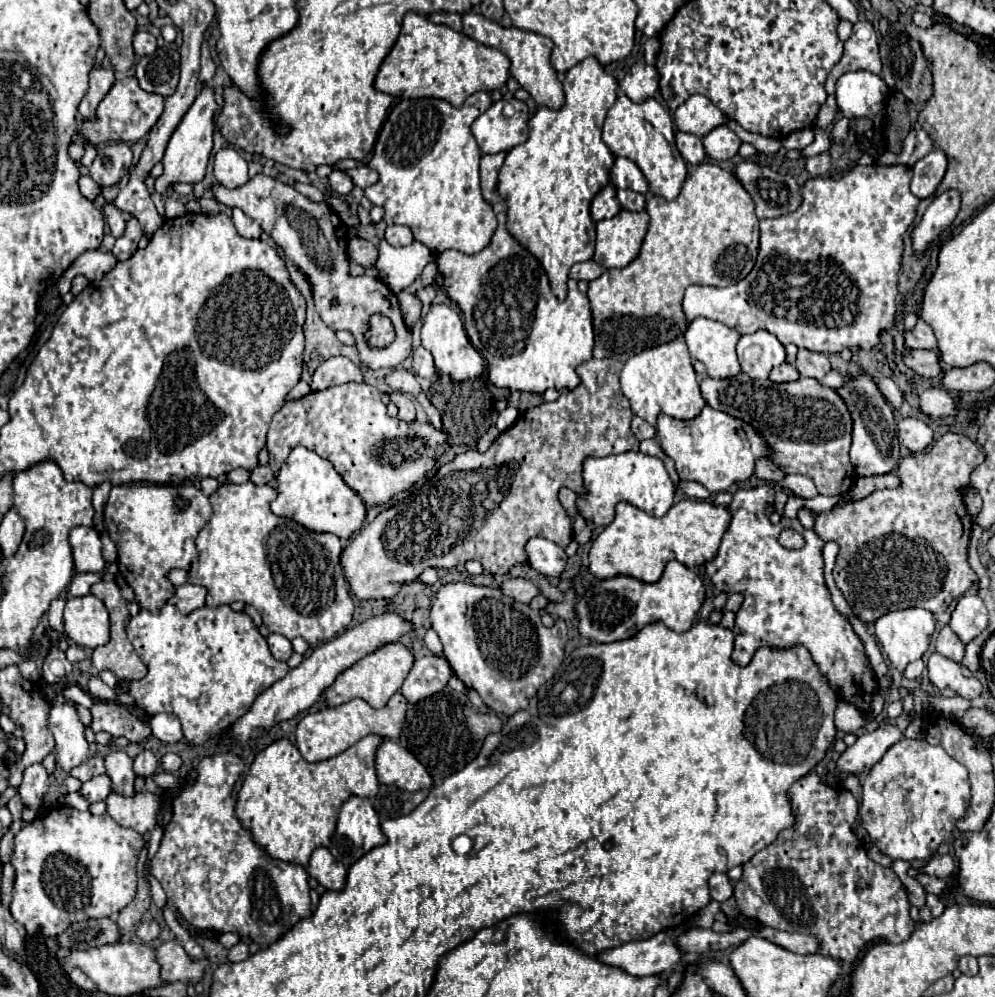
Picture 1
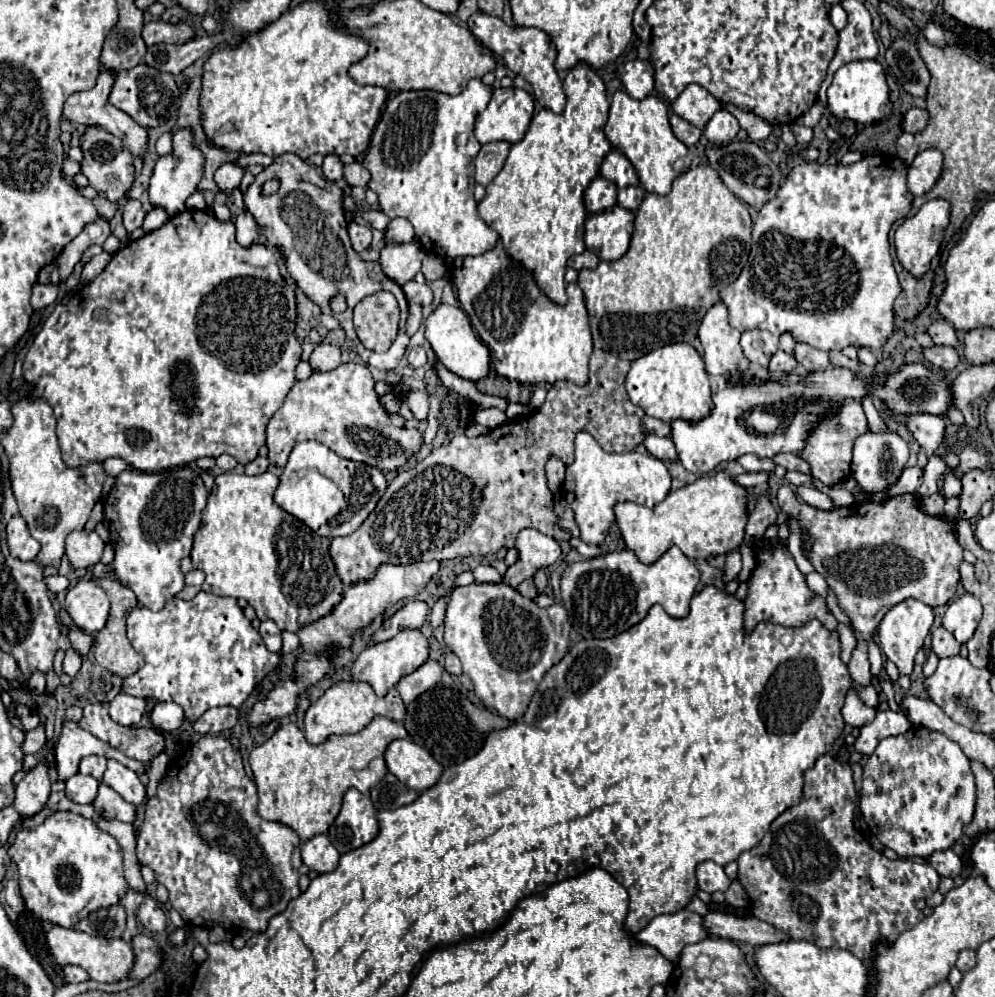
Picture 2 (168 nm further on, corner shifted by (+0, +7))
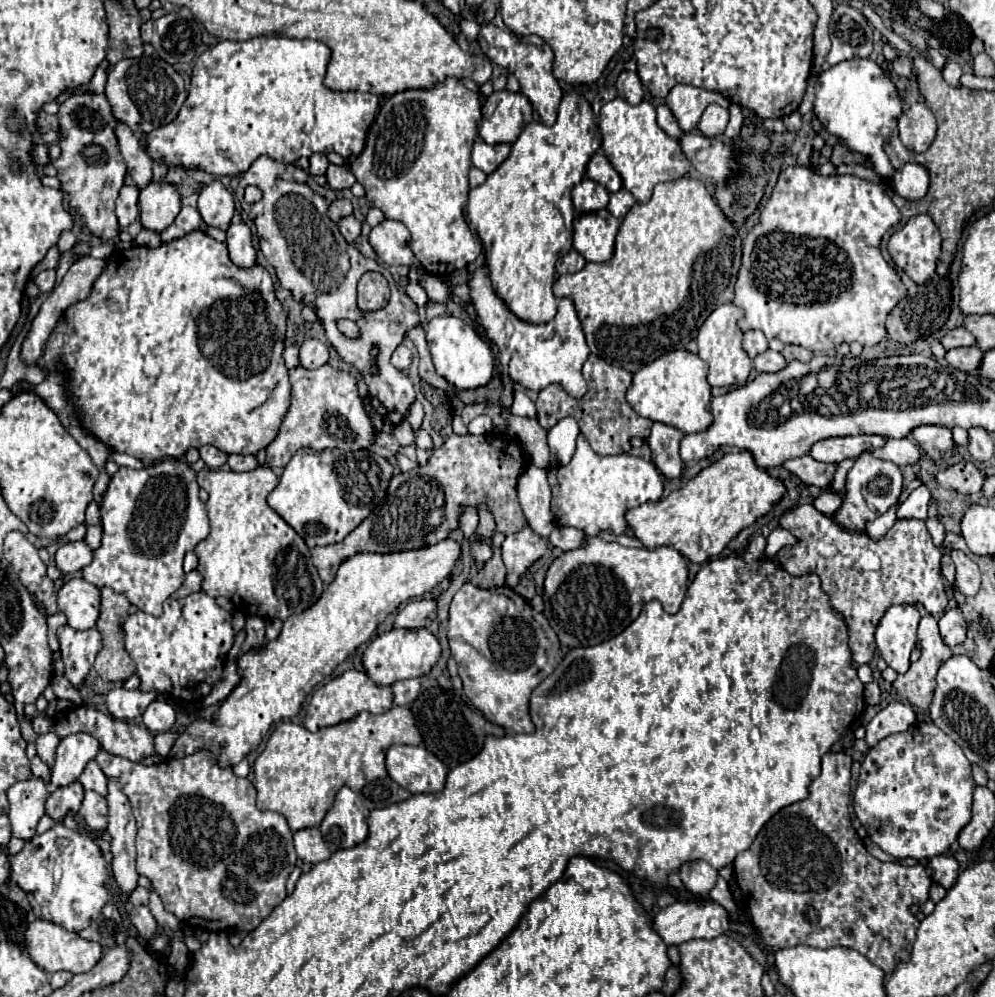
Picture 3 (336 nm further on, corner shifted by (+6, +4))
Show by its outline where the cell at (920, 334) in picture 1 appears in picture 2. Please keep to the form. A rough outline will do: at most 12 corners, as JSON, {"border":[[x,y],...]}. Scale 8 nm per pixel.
{"border":[[936,320],[926,334],[936,346],[958,346],[956,330]]}

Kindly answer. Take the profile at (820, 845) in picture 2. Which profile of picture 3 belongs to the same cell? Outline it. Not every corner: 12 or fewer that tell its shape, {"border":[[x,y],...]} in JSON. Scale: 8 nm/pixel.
{"border":[[852,757],[736,857],[772,951],[850,947],[890,977],[932,879],[850,823]]}

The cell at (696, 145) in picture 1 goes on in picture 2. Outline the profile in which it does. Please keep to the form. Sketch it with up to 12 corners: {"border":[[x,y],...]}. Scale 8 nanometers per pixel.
{"border":[[670,116],[674,136],[694,146],[702,132],[690,122]]}

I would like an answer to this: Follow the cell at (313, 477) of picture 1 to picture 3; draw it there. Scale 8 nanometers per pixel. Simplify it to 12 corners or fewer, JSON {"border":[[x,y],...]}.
{"border":[[300,449],[268,505],[308,547],[340,543],[384,499],[370,449]]}

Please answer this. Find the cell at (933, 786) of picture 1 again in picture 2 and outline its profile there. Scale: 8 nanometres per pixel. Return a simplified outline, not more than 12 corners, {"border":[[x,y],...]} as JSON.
{"border":[[910,726],[864,764],[862,816],[900,858],[972,820],[970,760]]}

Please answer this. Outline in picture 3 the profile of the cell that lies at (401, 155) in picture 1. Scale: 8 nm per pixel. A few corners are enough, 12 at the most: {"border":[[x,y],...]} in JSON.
{"border":[[394,93],[350,165],[436,277],[484,249],[464,217],[480,93]]}

